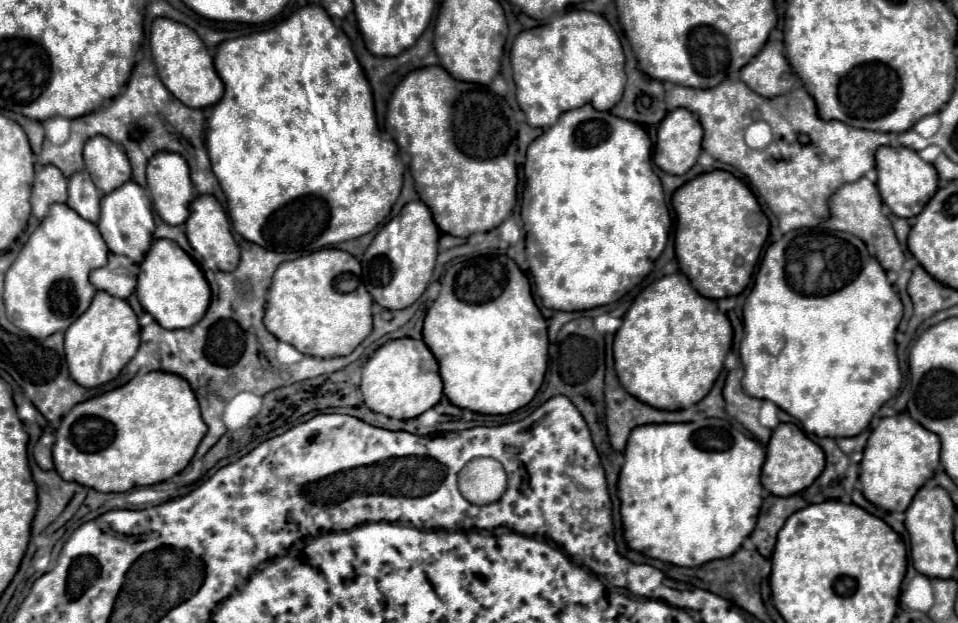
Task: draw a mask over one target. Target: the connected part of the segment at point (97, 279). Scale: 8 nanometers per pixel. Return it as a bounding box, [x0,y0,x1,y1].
[89,252,139,298]

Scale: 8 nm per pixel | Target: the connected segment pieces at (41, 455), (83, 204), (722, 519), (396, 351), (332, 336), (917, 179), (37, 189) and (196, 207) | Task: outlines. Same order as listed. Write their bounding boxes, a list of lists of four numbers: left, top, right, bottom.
[[33,432,55,470],[67,170,101,222],[619,418,765,568],[359,338,443,420],[265,248,373,358],[875,146,939,218],[31,166,67,220],[185,194,239,272]]

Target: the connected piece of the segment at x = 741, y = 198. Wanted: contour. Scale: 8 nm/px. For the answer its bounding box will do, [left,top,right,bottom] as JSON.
[671,170,769,300]

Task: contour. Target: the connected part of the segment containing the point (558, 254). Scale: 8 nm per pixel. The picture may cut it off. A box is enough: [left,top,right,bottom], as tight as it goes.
[521,106,674,312]

